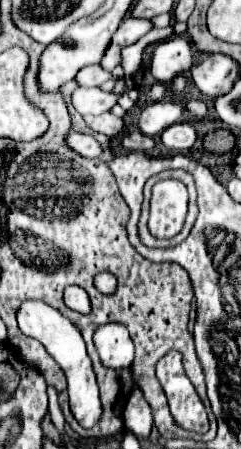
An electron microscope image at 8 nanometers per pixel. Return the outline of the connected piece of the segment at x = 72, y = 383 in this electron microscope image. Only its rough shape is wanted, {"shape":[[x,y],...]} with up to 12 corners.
{"shape":[[39,300],[17,308],[19,330],[66,374],[83,428],[101,416],[99,388],[79,330]]}

